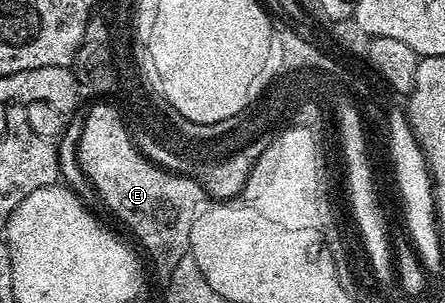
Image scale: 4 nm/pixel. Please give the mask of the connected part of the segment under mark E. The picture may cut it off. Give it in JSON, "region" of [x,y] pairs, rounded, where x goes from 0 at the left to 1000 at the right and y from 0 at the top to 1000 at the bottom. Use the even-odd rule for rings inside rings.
{"region":[[[211,340],[193,373],[193,403],[184,413],[184,442],[175,452],[175,545],[189,581],[202,594],[207,620],[220,634],[220,650],[301,766],[301,782],[337,832],[346,858],[346,888],[373,921],[389,894],[400,828],[425,818],[427,766],[440,710],[452,696],[445,686],[445,650],[465,650],[449,601],[434,581],[402,578],[396,568],[346,541],[301,475],[294,429],[283,422],[274,376],[247,340]]]}

